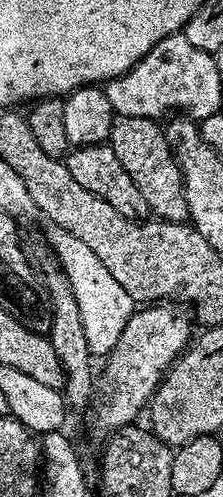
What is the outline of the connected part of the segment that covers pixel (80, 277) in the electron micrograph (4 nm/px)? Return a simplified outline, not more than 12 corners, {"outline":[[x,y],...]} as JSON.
{"outline":[[85,241],[46,246],[77,299],[92,356],[117,345],[137,304]]}

